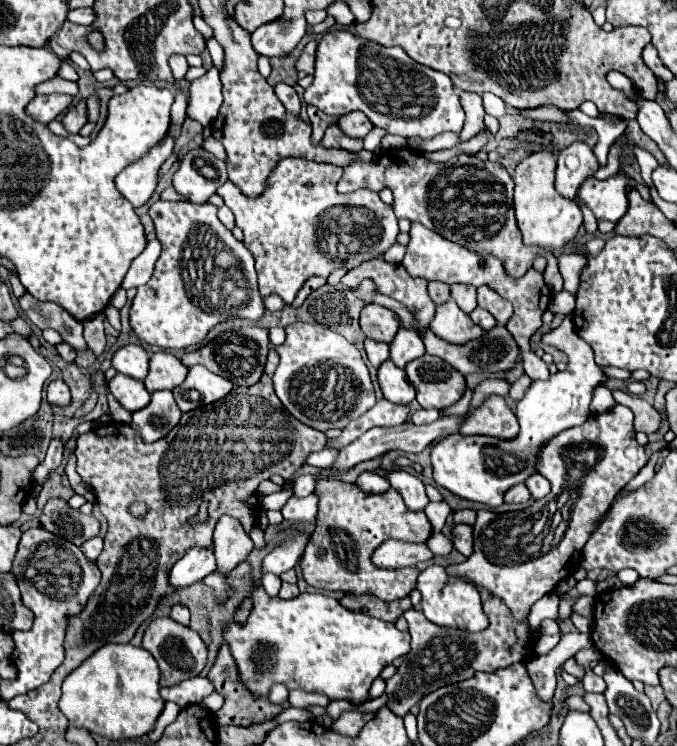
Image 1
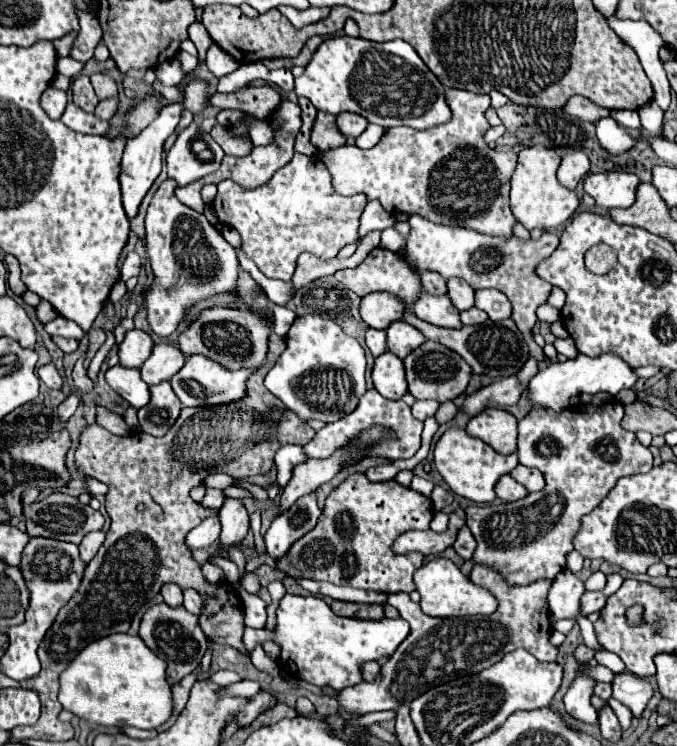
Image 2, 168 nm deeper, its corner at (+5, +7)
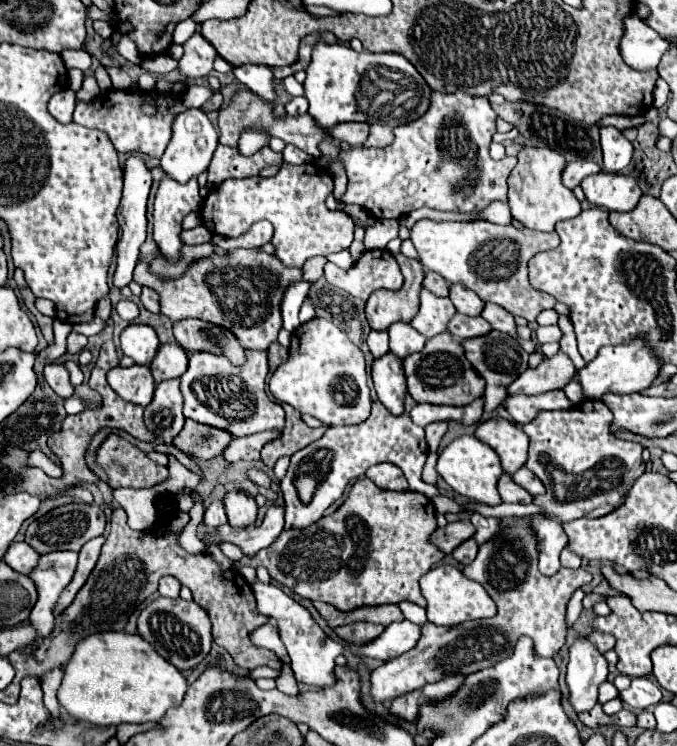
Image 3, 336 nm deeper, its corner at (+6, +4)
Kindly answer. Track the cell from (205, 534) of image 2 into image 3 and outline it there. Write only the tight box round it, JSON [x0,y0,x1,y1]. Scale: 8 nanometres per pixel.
[203,500,227,532]

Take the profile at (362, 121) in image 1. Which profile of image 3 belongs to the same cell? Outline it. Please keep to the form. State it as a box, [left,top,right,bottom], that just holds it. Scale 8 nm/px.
[331,122,370,146]

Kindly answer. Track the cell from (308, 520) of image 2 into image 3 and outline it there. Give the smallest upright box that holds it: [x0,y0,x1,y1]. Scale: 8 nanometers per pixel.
[281,400,439,530]

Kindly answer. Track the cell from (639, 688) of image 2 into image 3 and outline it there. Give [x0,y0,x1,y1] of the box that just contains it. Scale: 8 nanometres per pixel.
[619,678,661,710]

